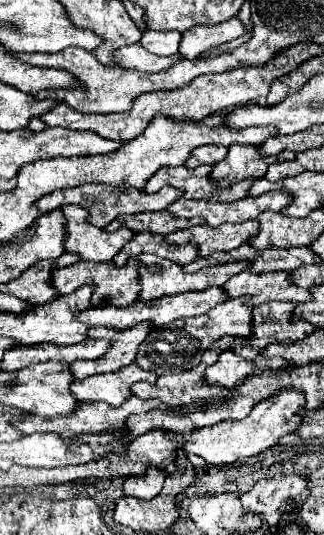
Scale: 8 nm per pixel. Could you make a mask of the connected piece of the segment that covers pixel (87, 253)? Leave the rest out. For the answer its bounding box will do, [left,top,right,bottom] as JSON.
[63,205,135,263]

